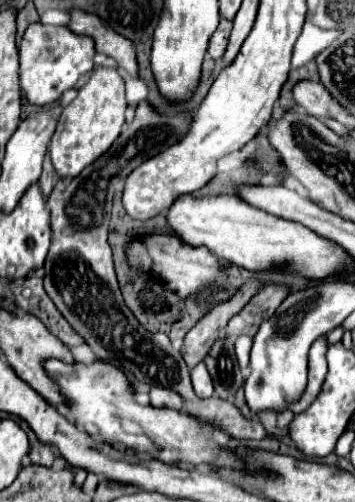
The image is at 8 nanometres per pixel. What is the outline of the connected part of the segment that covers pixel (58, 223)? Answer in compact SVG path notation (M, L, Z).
M146 100L138 104L132 124L126 124L118 140L102 154L94 164L84 168L84 172L68 182L60 178L48 198L50 208L50 230L52 244L46 256L46 276L44 290L66 318L66 322L86 340L100 360L110 360L124 370L130 370L138 380L170 388L184 398L184 412L208 422L234 440L264 440L270 434L258 420L248 420L240 410L228 400L200 400L190 384L188 366L178 350L170 346L166 334L150 334L138 324L134 314L122 300L118 280L112 264L112 250L108 246L108 222L112 210L112 198L120 178L128 176L144 160L176 144L190 128L192 114L178 112L172 118L160 116Z

